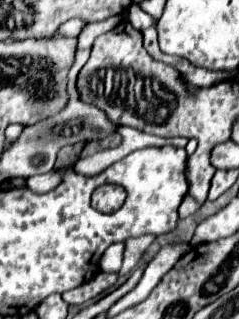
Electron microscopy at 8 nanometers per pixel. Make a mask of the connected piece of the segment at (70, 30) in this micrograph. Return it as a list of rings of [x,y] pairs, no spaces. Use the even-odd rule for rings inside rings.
[[[73,19],[73,21],[67,21],[67,23],[63,23],[61,27],[59,27],[59,35],[69,35],[69,37],[77,37],[81,31],[83,31],[83,27],[85,27],[87,23],[83,21],[83,19]]]

